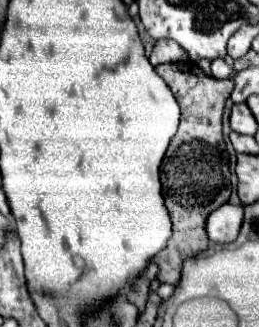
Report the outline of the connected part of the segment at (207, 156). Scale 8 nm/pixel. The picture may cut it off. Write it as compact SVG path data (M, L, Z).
M192 61L164 63L156 67L156 73L166 81L172 89L180 109L182 119L178 133L170 141L166 157L160 167L162 177L162 195L172 217L174 235L168 241L166 249L154 257L160 273L158 279L162 283L176 285L180 281L180 269L186 259L196 257L208 247L206 235L206 217L224 205L230 197L230 169L228 169L228 153L222 137L222 113L226 99L230 97L234 83L220 81L206 75Z

